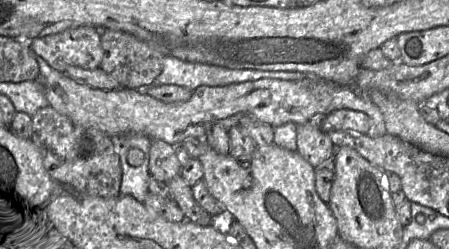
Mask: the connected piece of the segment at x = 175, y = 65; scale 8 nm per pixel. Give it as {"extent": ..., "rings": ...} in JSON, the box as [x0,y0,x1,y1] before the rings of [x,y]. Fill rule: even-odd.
{"extent":[155,56,306,92],"rings":[[[165,56],[162,72],[157,77],[155,84],[178,85],[193,92],[199,86],[225,86],[267,78],[300,80],[306,76],[302,72],[294,71],[235,70]]]}

